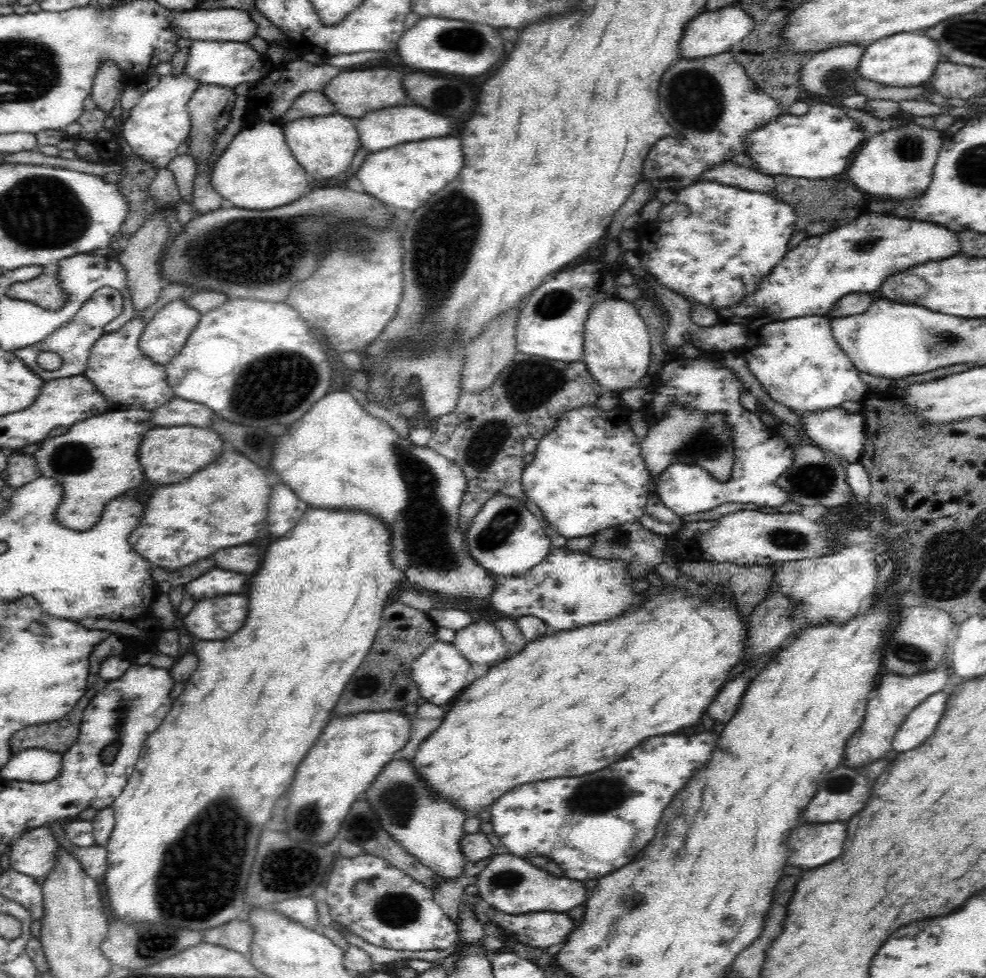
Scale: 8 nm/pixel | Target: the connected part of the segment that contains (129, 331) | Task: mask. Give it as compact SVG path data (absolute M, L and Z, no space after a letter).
M136 316L120 330L105 334L95 342L86 363L84 377L102 394L108 410L146 409L154 410L175 397L167 382L165 367L147 358L139 348L139 341L146 324Z

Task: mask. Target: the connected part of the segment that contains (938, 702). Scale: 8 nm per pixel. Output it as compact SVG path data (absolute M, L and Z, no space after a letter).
M938 692L915 706L914 710L910 711L910 716L906 718L906 722L896 732L892 748L896 752L908 752L920 746L936 730L938 720L946 710L946 700L948 696L944 692Z

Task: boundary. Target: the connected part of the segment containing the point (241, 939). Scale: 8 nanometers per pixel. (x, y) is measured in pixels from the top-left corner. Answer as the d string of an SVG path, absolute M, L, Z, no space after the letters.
M241 917L230 920L218 928L206 930L202 936L202 942L216 944L216 946L248 955L252 936L254 936L254 928L244 917Z

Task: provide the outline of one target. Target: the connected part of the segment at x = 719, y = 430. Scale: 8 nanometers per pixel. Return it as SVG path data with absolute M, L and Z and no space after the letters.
M670 405L662 418L653 423L645 439L640 440L641 456L650 478L655 480L670 463L693 464L701 466L720 482L730 480L734 466L734 443L732 433L726 427L726 415L722 412L702 413L696 409L682 409L678 405Z

